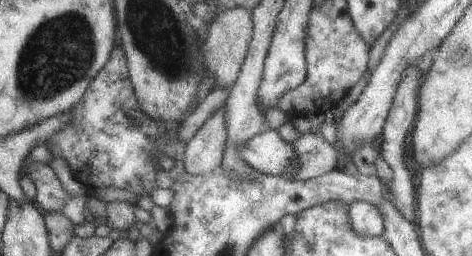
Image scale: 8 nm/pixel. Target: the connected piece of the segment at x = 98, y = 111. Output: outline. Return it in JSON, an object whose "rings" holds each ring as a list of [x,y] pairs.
{"rings":[[[118,45],[110,51],[108,60],[90,81],[88,88],[68,114],[67,125],[52,133],[44,144],[44,148],[48,149],[54,157],[59,156],[62,160],[66,160],[71,176],[82,183],[85,188],[86,186],[88,188],[114,186],[114,188],[122,188],[122,190],[139,194],[142,197],[149,194],[151,188],[156,186],[154,166],[151,162],[151,159],[156,160],[155,149],[159,149],[175,161],[180,160],[185,147],[177,140],[175,125],[152,120],[137,107],[134,91],[128,80],[125,54]]]}

